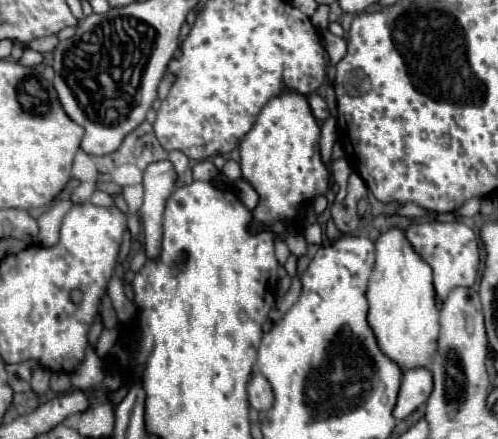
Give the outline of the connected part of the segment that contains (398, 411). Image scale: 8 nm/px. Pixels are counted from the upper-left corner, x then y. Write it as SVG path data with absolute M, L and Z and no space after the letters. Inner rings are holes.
M428 369L404 371L398 401L392 411L394 419L400 419L400 421L406 419L428 399L430 391L432 391L432 375L428 373Z

